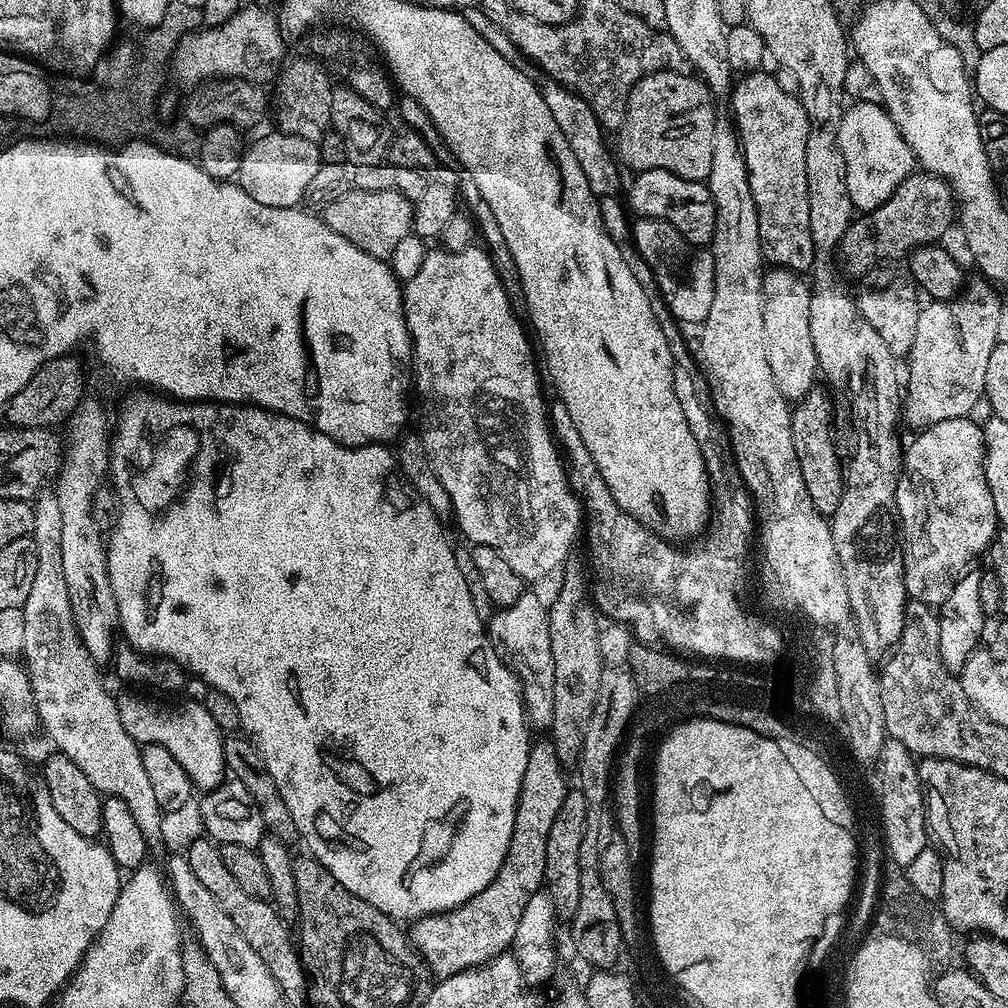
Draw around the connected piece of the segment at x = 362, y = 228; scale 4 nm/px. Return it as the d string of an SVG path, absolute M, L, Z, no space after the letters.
M353 187L346 194L331 197L327 203L322 211L322 219L330 226L330 230L354 242L358 250L366 250L366 254L382 261L392 257L398 242L413 231L413 203L394 189L368 190Z

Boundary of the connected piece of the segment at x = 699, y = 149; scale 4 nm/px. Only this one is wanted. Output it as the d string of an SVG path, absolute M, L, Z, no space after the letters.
M665 70L644 76L628 95L624 122L618 129L619 159L636 168L637 173L657 168L678 174L678 178L707 181L718 127L712 99L714 96L708 85L687 71Z

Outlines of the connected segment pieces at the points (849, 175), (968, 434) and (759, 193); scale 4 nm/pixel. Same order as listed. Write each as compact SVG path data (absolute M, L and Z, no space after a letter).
M875 102L851 103L839 123L839 148L846 166L846 186L853 209L867 214L891 198L895 188L914 172L914 157L898 126Z
M960 416L923 429L912 445L902 452L900 480L896 484L896 511L902 529L904 585L909 597L920 603L939 606L950 598L950 590L969 571L975 556L982 556L998 531L994 498L984 473L984 430L972 418Z
M766 71L750 72L735 81L730 92L731 123L748 171L764 259L769 265L804 274L807 268L809 271L813 267L816 258L816 247L810 234L810 202L806 186L808 119L799 95L786 93L775 75Z

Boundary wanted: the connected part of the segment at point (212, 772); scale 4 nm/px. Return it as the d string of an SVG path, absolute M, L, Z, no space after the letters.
M124 691L128 692L116 696L116 705L118 718L122 718L122 726L126 726L126 734L130 734L130 738L134 738L141 746L166 746L166 750L178 758L182 770L186 770L197 789L211 790L224 783L224 736L218 722L210 718L210 710L206 710L203 703L163 704L160 700L143 700L132 693L135 691Z

